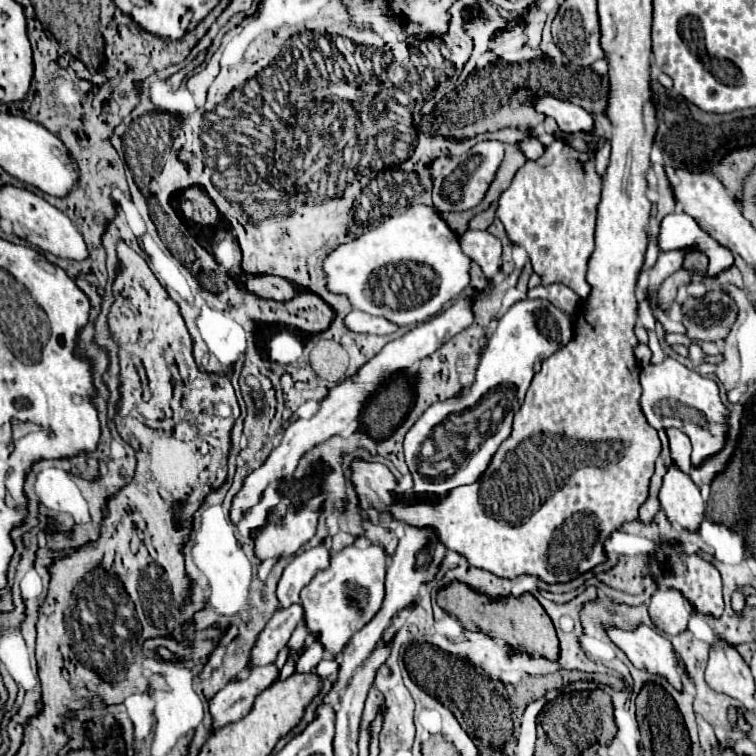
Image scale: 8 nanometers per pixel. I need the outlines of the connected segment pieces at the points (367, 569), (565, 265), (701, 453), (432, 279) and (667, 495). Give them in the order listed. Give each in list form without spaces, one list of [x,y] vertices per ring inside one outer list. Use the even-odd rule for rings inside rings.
[[[371,544],[367,548],[347,546],[333,554],[329,568],[315,574],[309,586],[303,588],[301,604],[305,608],[305,622],[311,634],[319,634],[327,652],[339,654],[351,636],[379,612],[383,602],[385,560],[387,554],[379,544]]]
[[[555,140],[539,160],[527,160],[515,174],[511,186],[499,198],[497,218],[505,224],[511,242],[529,252],[533,270],[543,278],[543,284],[561,282],[579,298],[587,298],[591,286],[585,280],[585,272],[593,252],[599,198],[601,178],[595,172],[595,154],[581,154]]]
[[[667,356],[661,364],[649,364],[643,368],[641,386],[641,408],[647,422],[657,430],[677,428],[687,434],[693,444],[691,462],[695,468],[699,468],[707,458],[723,450],[725,436],[729,432],[729,410],[721,402],[719,386],[715,380],[703,378],[695,370],[689,370],[675,358]]]
[[[416,205],[408,207],[403,214],[387,218],[361,238],[341,244],[329,254],[323,266],[327,272],[327,288],[335,294],[347,294],[353,308],[383,316],[399,326],[413,326],[435,316],[453,296],[469,286],[471,260],[463,254],[457,234],[441,220],[439,212],[433,206]]]
[[[671,466],[663,478],[659,502],[669,522],[691,532],[699,530],[705,516],[705,502],[693,480],[677,466]]]

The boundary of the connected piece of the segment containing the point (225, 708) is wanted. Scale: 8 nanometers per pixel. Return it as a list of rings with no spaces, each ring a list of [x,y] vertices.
[[[275,664],[251,668],[239,680],[231,680],[211,702],[213,728],[237,722],[251,712],[255,698],[279,680],[279,668]]]

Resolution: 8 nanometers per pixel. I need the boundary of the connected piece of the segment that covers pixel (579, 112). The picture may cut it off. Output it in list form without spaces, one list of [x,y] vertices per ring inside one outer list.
[[[553,96],[537,98],[535,108],[545,116],[555,118],[555,122],[563,132],[575,134],[575,132],[591,132],[595,128],[595,122],[589,112],[585,112],[581,106],[557,100]]]

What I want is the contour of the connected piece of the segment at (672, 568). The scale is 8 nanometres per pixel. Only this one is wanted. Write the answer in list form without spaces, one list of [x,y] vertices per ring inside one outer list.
[[[665,544],[665,552],[649,562],[649,572],[655,576],[659,588],[669,586],[683,592],[683,596],[695,604],[703,614],[721,616],[723,614],[723,596],[721,596],[721,576],[713,564],[701,560],[697,554],[679,554],[673,544]]]

